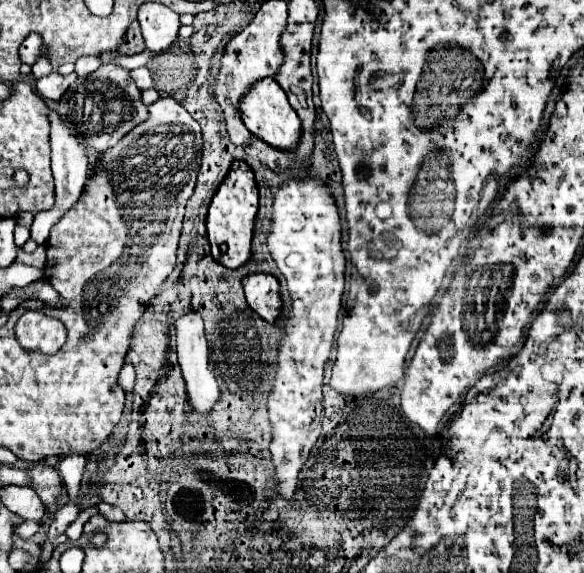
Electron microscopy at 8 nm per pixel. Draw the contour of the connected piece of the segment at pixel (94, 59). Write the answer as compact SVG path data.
M83 56L81 60L77 60L75 64L75 72L79 76L89 76L91 72L95 72L101 66L101 58L99 56Z

